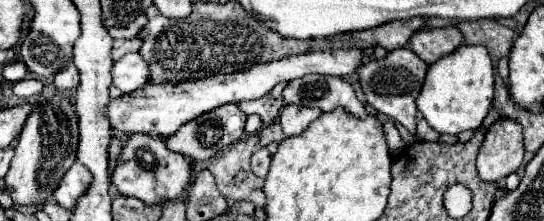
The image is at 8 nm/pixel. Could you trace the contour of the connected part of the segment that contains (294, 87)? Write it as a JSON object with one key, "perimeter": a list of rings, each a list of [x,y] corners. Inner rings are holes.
{"perimeter":[[[309,74],[299,80],[291,80],[283,90],[283,98],[285,104],[299,104],[309,108],[317,106],[323,112],[343,108],[347,114],[353,114],[355,118],[367,118],[367,110],[357,100],[353,86],[337,76]]]}

